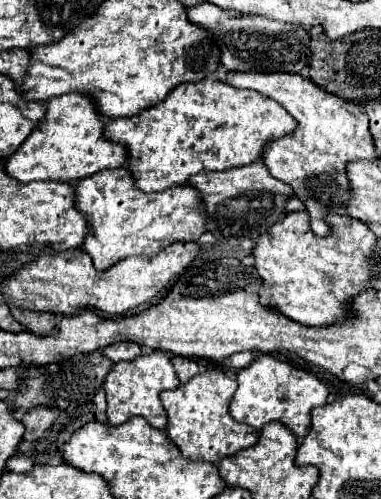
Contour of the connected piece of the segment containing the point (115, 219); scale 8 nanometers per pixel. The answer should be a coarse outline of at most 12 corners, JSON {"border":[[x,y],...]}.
{"border":[[130,171],[74,187],[98,271],[196,241],[206,215],[188,185],[142,193]]}

